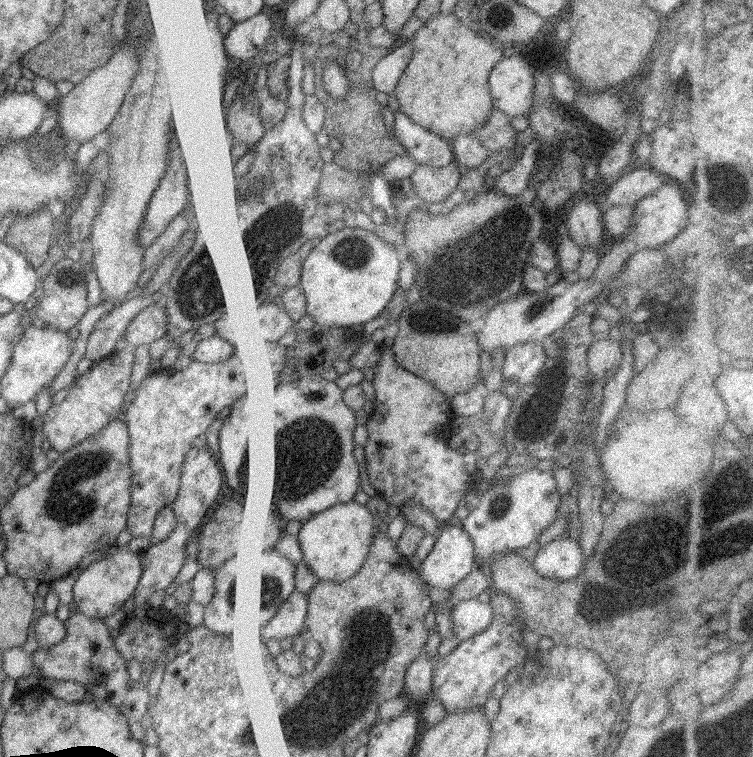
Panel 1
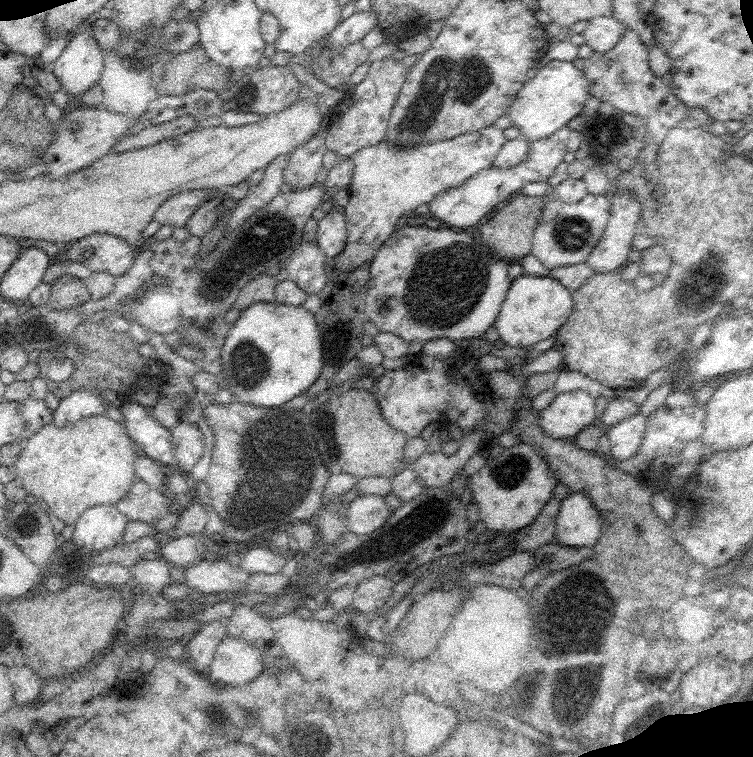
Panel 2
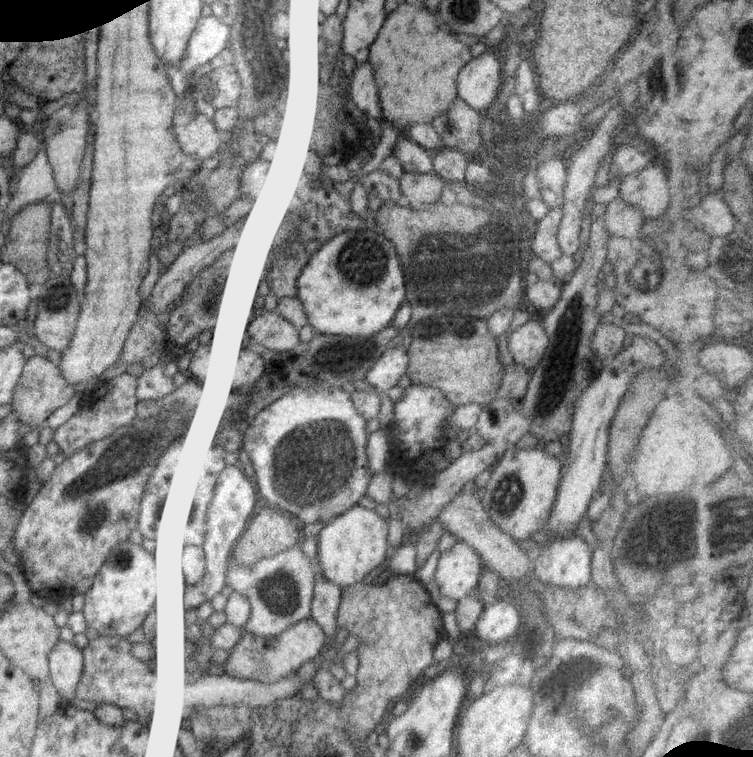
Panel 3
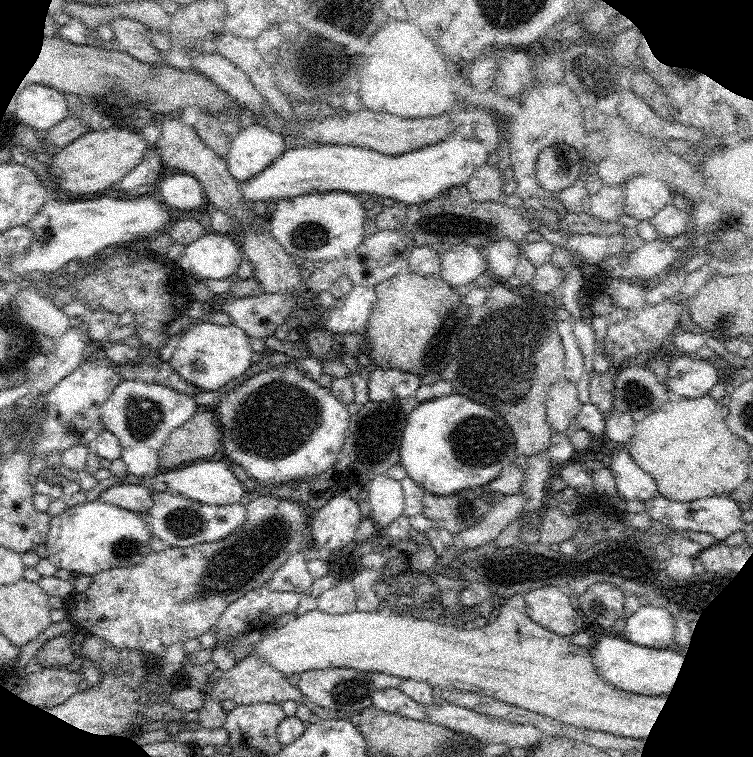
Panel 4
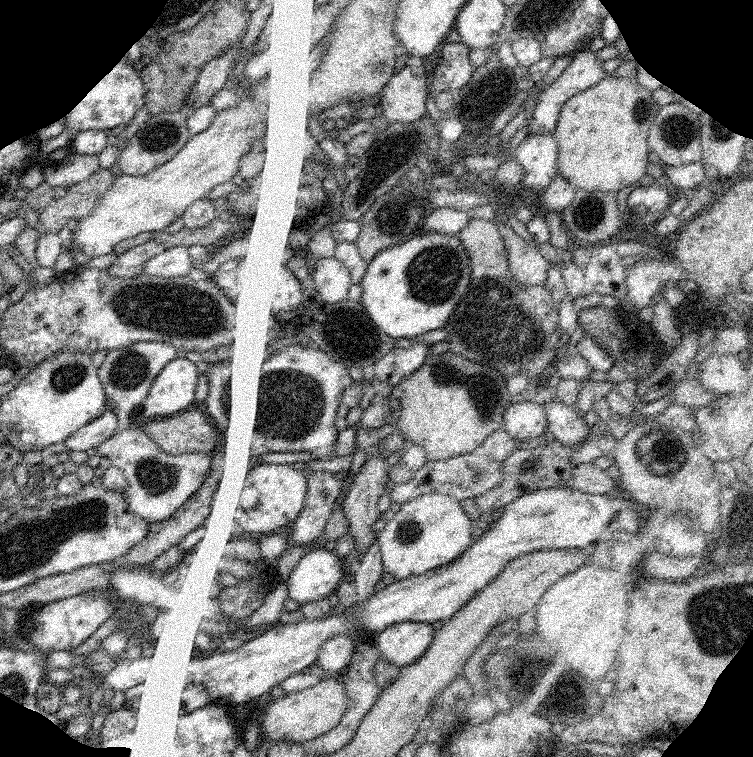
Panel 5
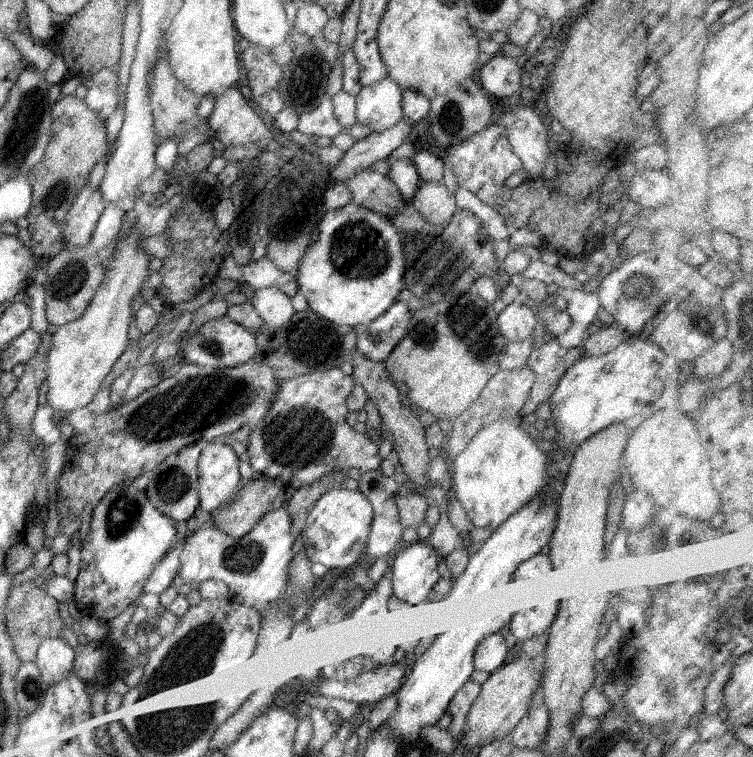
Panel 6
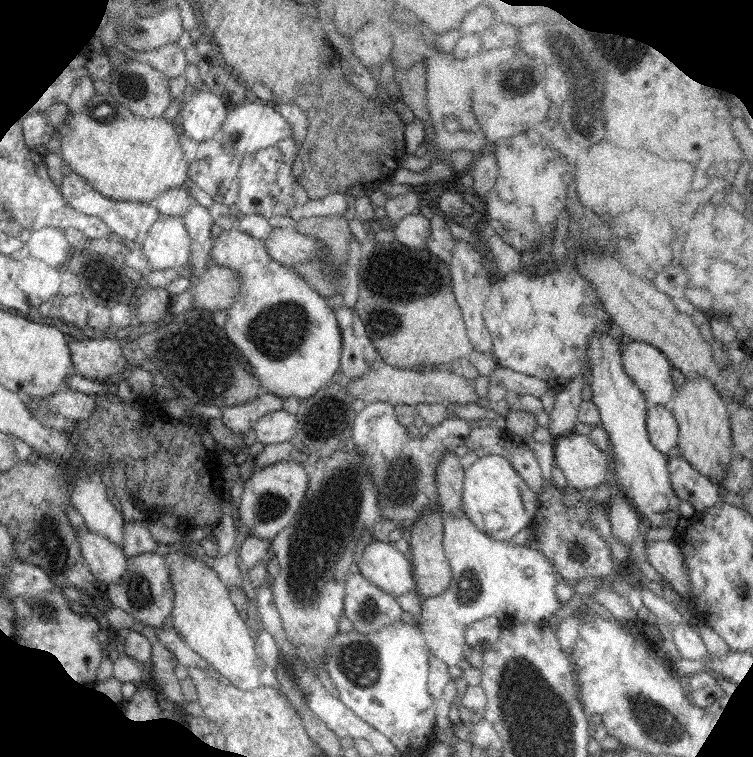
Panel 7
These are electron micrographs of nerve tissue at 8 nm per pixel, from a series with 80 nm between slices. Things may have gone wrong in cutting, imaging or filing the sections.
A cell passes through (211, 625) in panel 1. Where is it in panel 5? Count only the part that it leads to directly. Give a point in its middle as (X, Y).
(158, 484)

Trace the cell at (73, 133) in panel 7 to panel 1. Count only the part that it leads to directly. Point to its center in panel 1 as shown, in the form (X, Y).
(445, 88)

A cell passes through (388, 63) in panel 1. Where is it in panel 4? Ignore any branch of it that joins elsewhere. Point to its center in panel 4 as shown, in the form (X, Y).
(632, 484)

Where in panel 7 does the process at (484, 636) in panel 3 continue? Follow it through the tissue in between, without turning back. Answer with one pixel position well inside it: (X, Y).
(663, 430)

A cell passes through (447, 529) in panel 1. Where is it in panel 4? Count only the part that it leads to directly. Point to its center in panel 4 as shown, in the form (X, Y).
(215, 255)

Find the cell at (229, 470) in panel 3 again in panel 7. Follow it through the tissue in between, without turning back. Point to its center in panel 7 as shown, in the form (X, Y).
(382, 564)

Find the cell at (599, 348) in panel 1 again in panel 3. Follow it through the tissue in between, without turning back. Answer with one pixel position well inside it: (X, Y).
(607, 340)

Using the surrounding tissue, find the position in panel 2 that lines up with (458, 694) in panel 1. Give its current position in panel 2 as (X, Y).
(698, 410)

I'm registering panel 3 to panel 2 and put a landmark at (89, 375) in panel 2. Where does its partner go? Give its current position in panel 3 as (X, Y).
(334, 99)

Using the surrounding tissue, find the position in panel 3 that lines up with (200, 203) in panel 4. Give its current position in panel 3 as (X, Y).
(499, 604)

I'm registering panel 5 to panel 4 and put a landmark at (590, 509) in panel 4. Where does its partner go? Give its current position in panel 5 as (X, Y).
(491, 151)

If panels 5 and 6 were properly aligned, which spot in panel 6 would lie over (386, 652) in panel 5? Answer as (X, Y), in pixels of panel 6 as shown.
(527, 620)

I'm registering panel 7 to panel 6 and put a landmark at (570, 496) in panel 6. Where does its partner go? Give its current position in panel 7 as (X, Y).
(595, 285)

